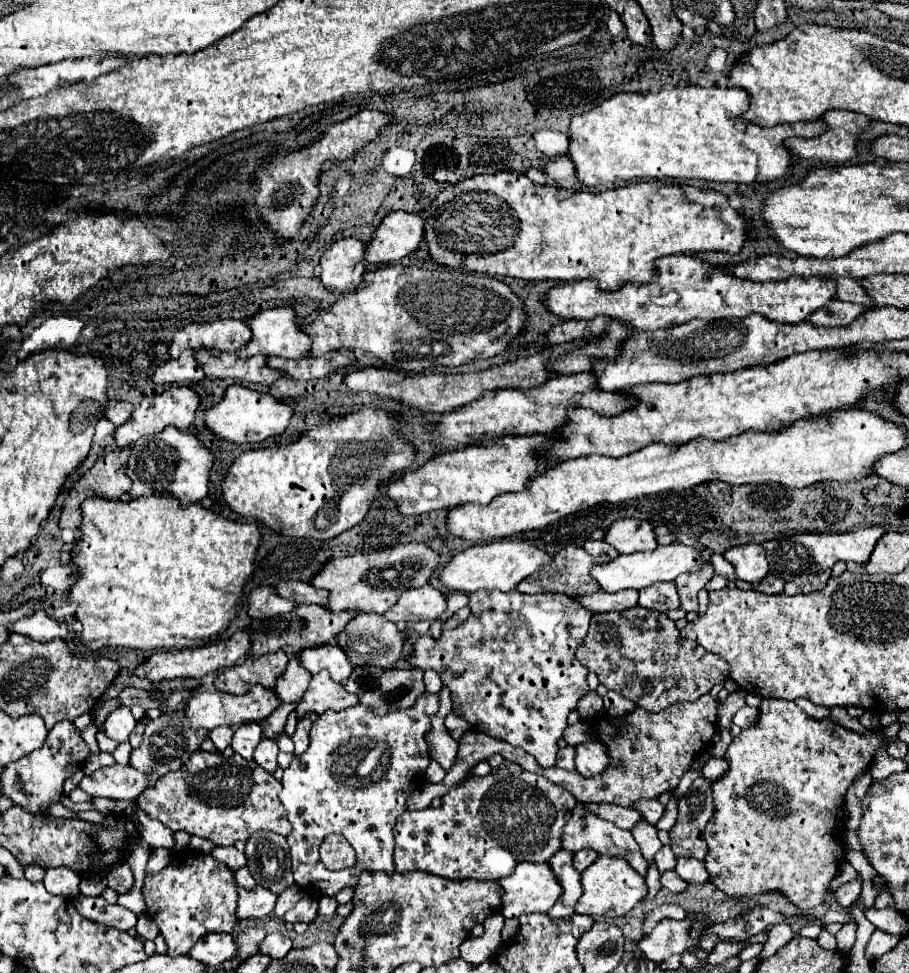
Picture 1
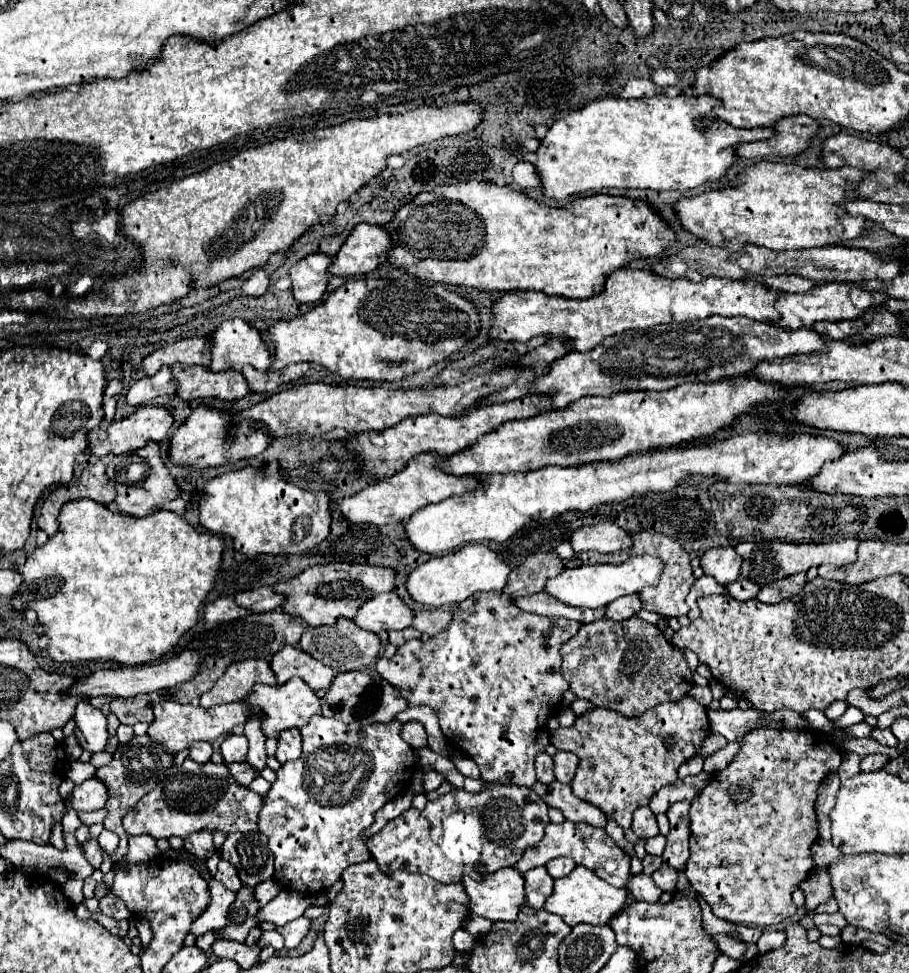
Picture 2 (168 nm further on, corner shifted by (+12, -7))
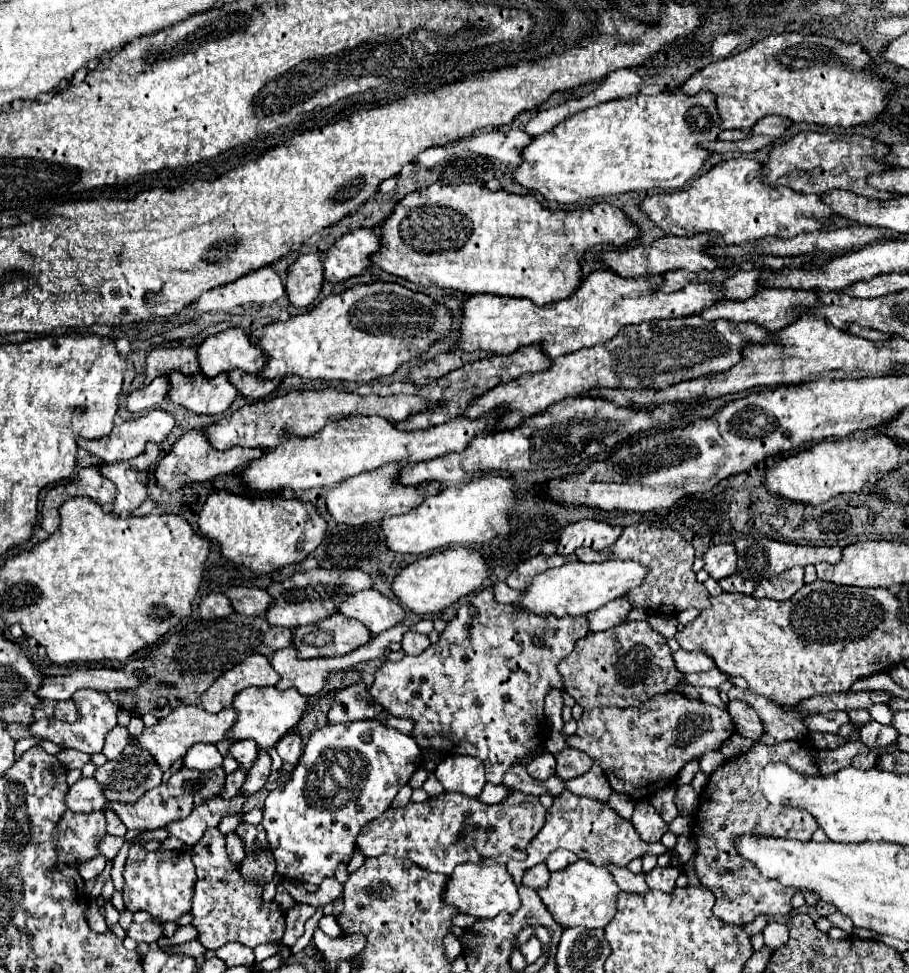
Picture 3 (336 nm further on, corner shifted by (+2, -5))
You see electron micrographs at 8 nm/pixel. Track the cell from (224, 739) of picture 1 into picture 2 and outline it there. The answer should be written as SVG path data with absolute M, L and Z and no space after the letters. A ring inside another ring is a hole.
M196 741L190 747L190 757L196 763L206 763L212 757L212 745L208 741Z

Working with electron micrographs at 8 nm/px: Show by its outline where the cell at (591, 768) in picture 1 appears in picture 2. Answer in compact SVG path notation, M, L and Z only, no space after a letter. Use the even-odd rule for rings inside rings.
M558 751L554 755L554 773L556 773L556 779L560 783L564 783L564 785L570 785L572 779L574 779L574 773L576 773L578 763L580 763L580 759L574 753Z

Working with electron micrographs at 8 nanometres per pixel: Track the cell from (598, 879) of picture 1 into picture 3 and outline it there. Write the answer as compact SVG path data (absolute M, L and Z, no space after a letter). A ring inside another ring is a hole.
M576 861L568 865L562 871L550 873L550 881L546 887L536 889L546 909L552 913L554 921L558 925L566 927L606 927L610 923L610 917L614 915L614 897L620 893L618 885L614 885L614 879L610 877L606 867L596 867L588 861Z

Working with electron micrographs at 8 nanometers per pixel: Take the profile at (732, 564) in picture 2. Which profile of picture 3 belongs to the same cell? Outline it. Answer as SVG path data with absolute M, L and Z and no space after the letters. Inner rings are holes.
M714 545L704 553L704 569L716 581L728 577L736 571L736 553L734 545Z

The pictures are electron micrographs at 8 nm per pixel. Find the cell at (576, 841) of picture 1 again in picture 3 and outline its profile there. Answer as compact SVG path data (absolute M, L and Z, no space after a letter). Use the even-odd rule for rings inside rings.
M570 791L560 793L554 797L552 807L546 811L546 821L540 833L530 841L528 847L528 859L524 861L508 861L506 869L512 875L514 883L520 883L522 873L528 867L534 867L538 863L546 861L546 853L554 849L568 849L572 851L578 859L584 859L592 865L618 865L626 867L632 859L642 857L642 853L660 855L666 851L662 843L646 843L638 837L636 829L630 825L628 819L622 819L614 809L610 809L606 803L582 795L574 795Z

